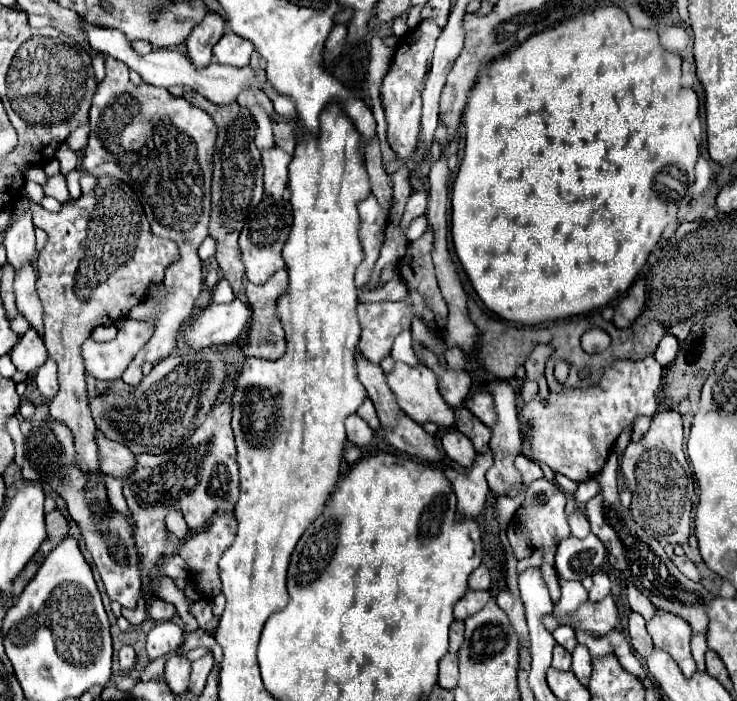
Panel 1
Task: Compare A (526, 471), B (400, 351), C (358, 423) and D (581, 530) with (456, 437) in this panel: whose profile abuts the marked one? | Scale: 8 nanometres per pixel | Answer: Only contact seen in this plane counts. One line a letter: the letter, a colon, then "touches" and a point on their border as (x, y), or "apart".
A: apart
B: apart
C: apart
D: apart

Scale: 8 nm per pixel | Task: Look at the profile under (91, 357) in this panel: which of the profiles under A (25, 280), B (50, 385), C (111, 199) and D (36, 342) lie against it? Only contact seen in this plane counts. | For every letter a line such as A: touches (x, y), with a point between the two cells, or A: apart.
A: apart
B: apart
C: touches (81, 355)
D: apart

